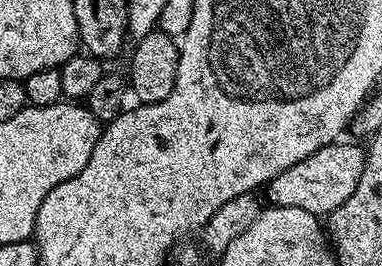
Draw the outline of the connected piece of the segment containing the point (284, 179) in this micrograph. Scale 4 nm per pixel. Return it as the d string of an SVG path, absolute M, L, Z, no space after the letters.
M336 142L321 146L313 154L309 154L309 158L301 158L301 162L277 174L277 178L273 178L265 185L266 203L276 208L293 206L301 210L309 210L320 218L337 210L337 206L341 206L345 198L349 198L349 194L357 190L357 182L361 182L361 170L365 159L362 147L343 143Z

